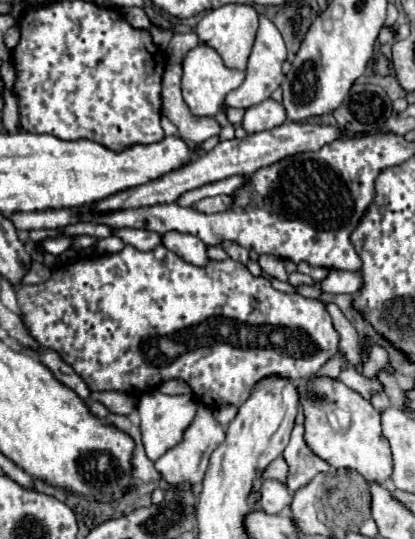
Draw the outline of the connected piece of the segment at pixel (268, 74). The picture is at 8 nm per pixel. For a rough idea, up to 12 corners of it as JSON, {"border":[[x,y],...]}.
{"border":[[260,16],[246,80],[224,106],[250,108],[282,84],[286,46]]}

